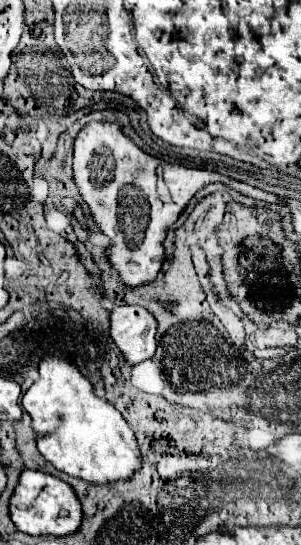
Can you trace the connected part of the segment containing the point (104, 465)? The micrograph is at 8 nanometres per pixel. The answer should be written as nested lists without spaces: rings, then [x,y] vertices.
[[[46,356],[40,362],[40,380],[24,394],[22,406],[32,418],[40,454],[56,470],[96,486],[132,480],[140,472],[142,460],[134,432],[108,400],[94,396],[92,384],[70,362]]]

